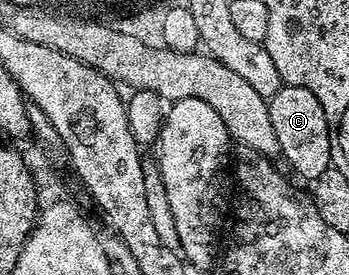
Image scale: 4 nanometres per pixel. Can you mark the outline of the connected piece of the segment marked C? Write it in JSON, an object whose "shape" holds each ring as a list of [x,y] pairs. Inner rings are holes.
{"shape":[[[285,85],[268,100],[268,108],[270,125],[274,125],[274,137],[278,137],[282,159],[292,166],[294,174],[301,175],[305,181],[322,177],[322,173],[332,166],[332,154],[330,129],[326,125],[326,113],[322,113],[322,105],[318,105],[318,97],[314,97],[310,89]]]}

